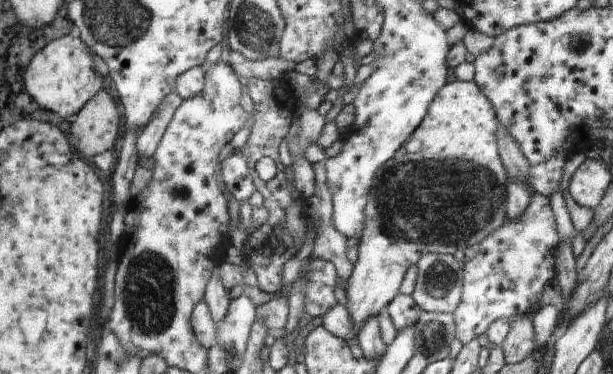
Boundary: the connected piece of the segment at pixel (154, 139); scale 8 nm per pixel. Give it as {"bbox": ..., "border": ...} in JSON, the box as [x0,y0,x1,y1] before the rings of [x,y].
{"bbox":[136,91,182,158],"border":[[[175,91],[167,94],[157,112],[150,119],[148,125],[137,136],[136,150],[140,158],[152,158],[156,152],[158,143],[178,106],[182,104],[182,98]]]}

